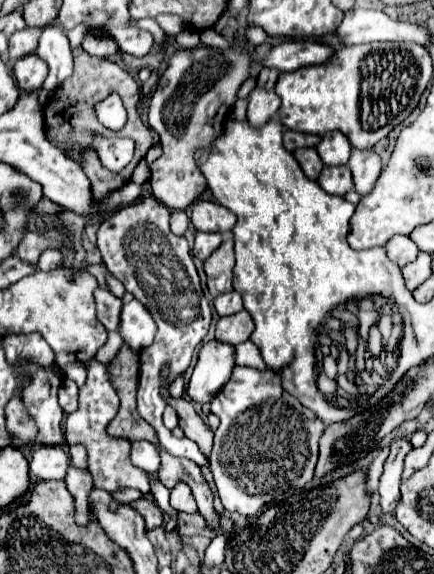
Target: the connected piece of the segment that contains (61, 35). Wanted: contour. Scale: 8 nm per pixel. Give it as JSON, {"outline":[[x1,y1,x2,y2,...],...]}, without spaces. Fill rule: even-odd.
{"outline":[[47,25,39,39,39,47,35,51,49,67,49,75,45,79,45,89,57,89,67,77,73,73,73,57,71,45,65,31,57,25]]}

